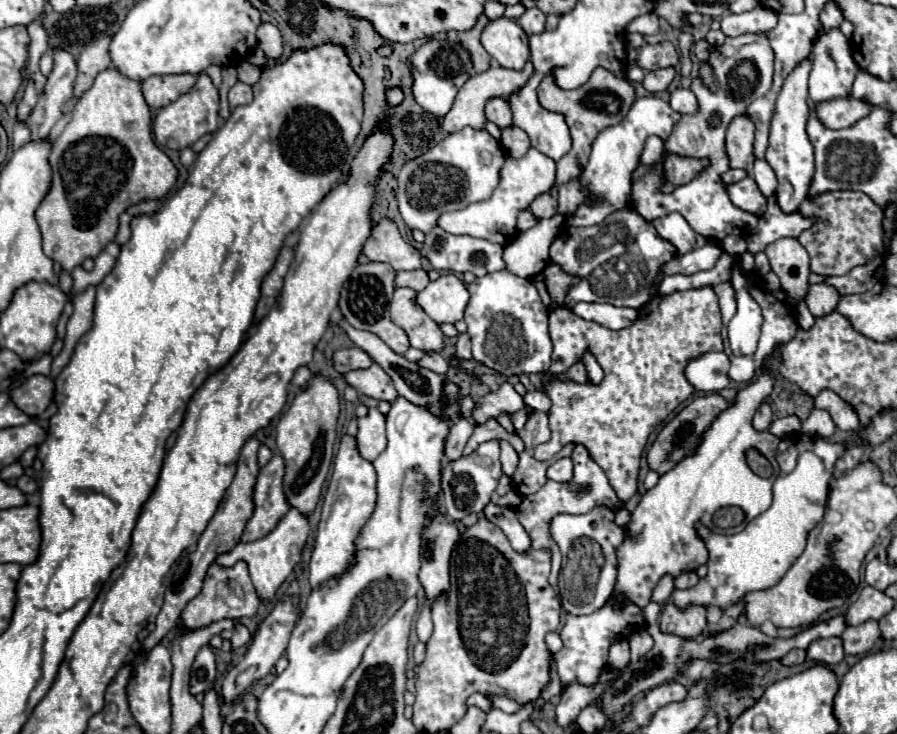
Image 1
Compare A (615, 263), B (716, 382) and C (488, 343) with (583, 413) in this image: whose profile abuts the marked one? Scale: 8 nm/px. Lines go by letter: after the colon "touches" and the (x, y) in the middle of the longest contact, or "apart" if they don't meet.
A: touches (647, 302)
B: touches (691, 360)
C: touches (550, 341)

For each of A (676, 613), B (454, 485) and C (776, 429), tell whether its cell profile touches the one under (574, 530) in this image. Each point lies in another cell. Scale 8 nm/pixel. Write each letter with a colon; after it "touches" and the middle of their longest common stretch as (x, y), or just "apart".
A: apart
B: apart
C: apart

